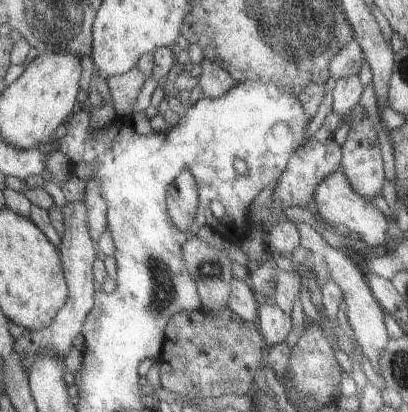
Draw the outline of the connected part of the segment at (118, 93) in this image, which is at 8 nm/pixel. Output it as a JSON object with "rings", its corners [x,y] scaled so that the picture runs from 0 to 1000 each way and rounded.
{"rings":[[[333,163],[294,182],[267,182],[257,189],[260,206],[272,231],[270,250],[279,260],[287,284],[316,291],[319,262],[326,257],[336,231],[358,189]]]}

